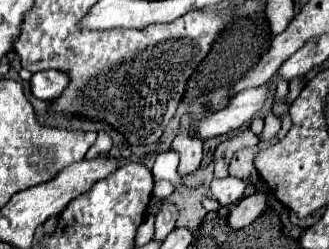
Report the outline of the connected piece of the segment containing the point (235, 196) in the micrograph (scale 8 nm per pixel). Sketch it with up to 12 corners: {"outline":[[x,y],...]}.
{"outline":[[237,177],[213,179],[211,193],[221,205],[243,197],[245,181]]}

